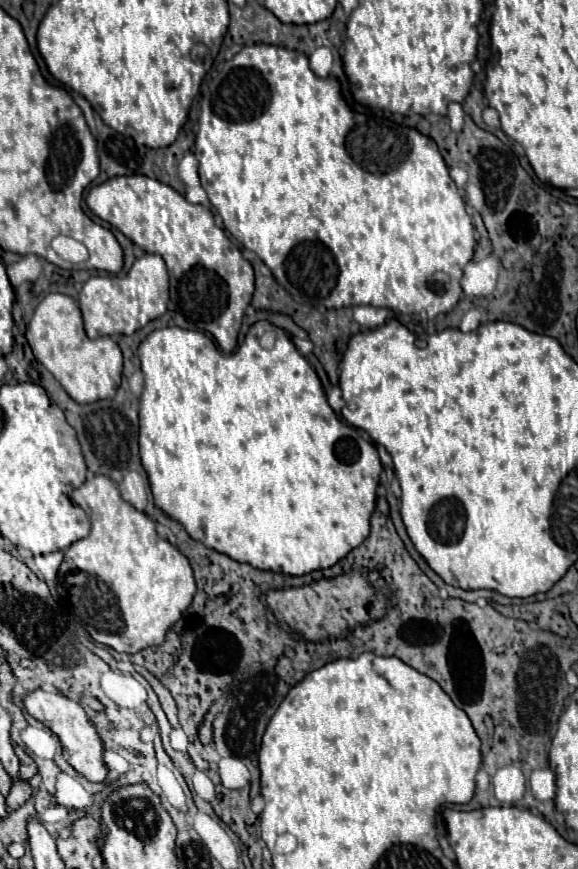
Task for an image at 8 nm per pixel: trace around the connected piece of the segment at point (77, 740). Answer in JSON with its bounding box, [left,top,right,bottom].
[23,690,107,782]

